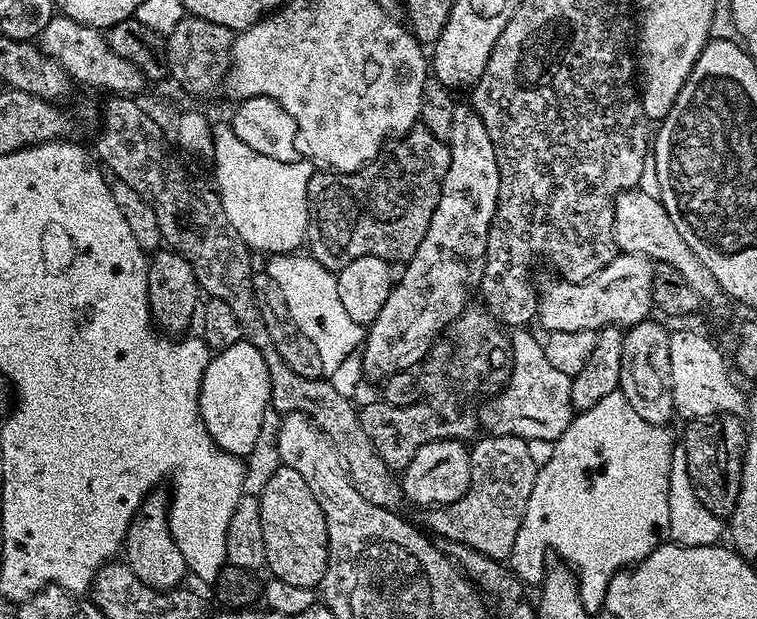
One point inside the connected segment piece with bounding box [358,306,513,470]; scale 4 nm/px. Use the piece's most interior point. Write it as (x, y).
(476, 349)

